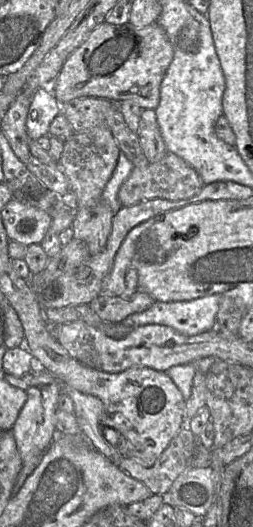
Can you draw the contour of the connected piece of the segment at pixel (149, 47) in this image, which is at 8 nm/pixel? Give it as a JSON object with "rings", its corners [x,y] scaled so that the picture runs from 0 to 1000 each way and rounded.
{"rings":[[[407,42],[379,51],[344,74],[277,104],[206,161],[190,163],[237,199],[300,186],[415,186],[470,199],[514,190],[561,209],[613,209],[632,194],[632,165],[688,108],[688,89],[648,55],[605,44],[569,53],[542,53],[502,42],[447,47]]]}

